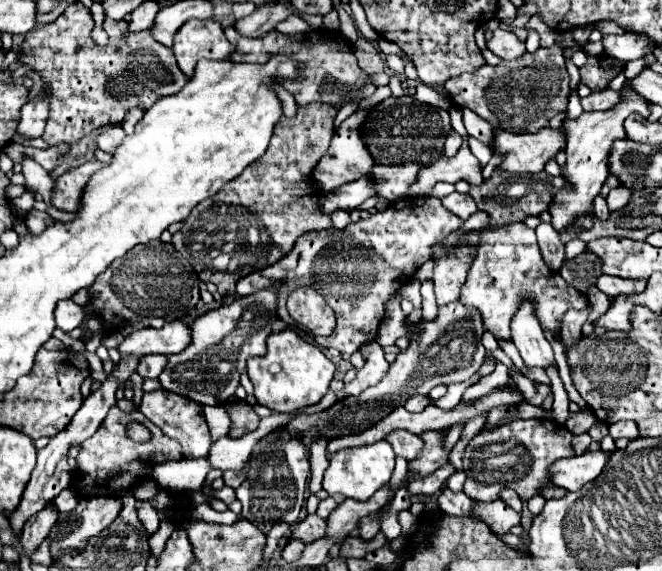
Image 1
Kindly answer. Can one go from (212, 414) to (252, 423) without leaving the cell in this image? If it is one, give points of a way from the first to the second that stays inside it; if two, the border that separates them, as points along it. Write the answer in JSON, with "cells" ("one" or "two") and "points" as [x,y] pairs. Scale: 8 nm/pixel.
{"cells":"two","points":[[228,404],[229,414],[232,420],[229,435]]}

